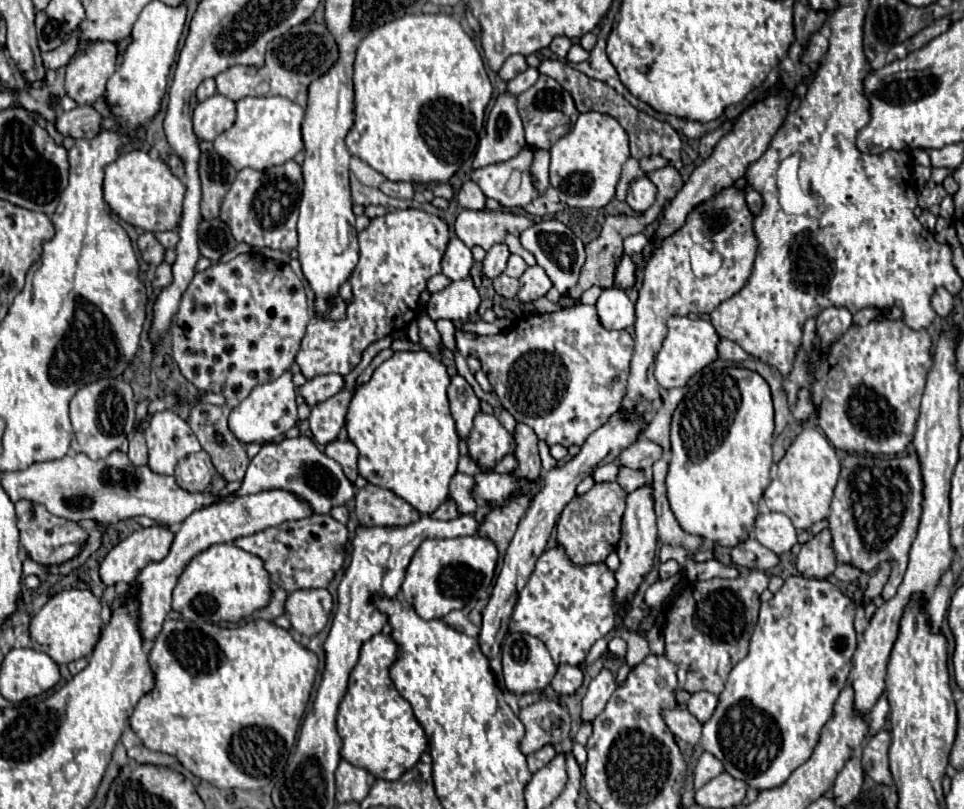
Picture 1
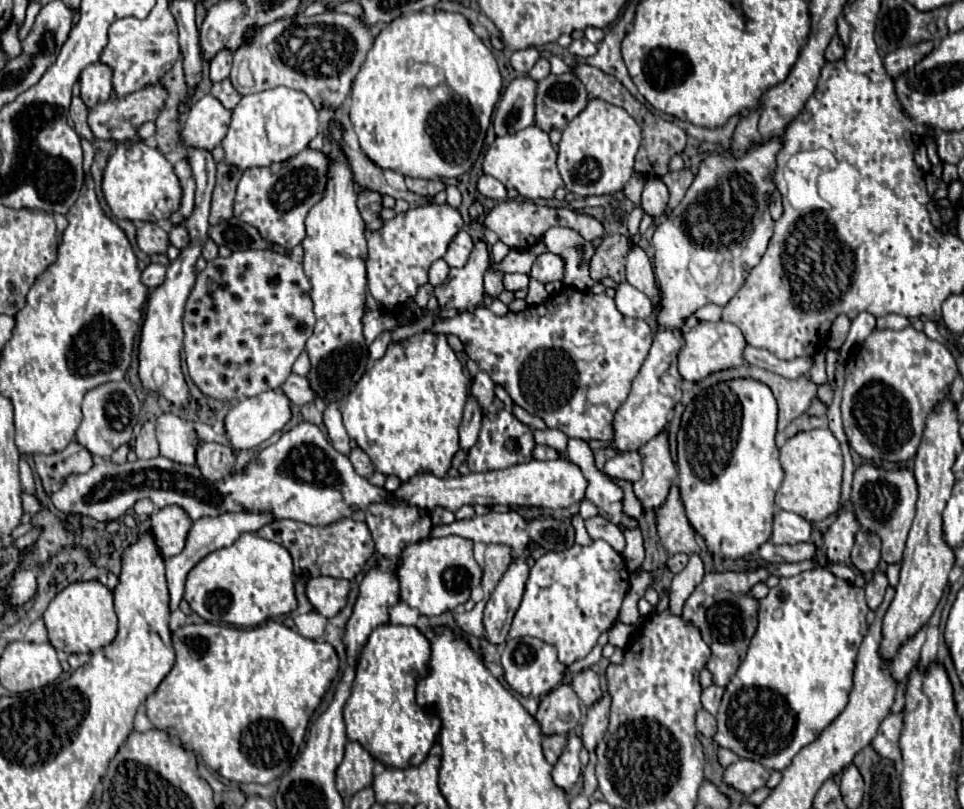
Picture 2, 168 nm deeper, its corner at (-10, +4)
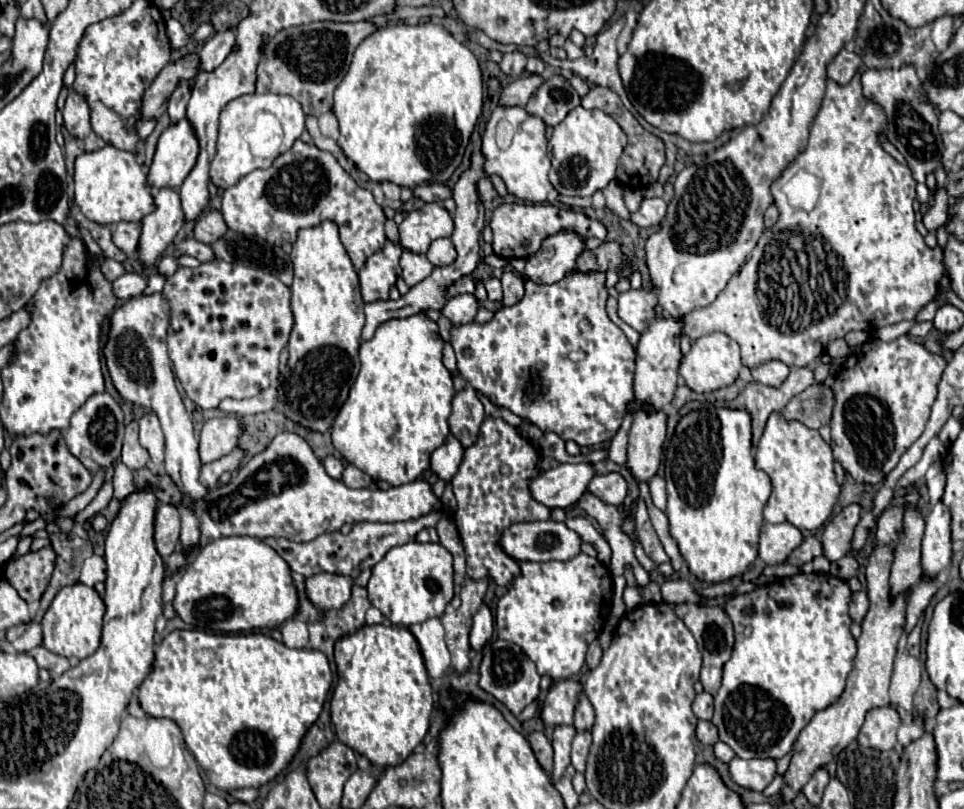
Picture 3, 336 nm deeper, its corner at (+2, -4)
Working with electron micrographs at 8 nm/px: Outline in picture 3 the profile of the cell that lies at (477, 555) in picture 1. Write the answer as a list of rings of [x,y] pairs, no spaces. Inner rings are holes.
[[[408,542],[388,550],[388,554],[372,570],[368,596],[372,604],[398,626],[410,626],[442,616],[446,604],[454,598],[454,568],[450,552],[442,544],[430,542]]]

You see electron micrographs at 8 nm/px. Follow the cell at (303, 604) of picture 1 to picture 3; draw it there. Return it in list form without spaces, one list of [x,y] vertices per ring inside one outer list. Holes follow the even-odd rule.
[[[316,574],[306,580],[306,596],[320,612],[342,608],[350,598],[350,588],[354,580],[336,574]]]

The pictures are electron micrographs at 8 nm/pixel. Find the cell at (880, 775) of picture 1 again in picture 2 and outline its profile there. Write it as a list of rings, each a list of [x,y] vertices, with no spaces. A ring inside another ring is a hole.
[[[890,712],[880,728],[878,728],[878,734],[876,738],[872,740],[872,748],[880,754],[880,756],[886,756],[894,762],[898,762],[902,756],[900,756],[900,746],[898,746],[898,740],[900,740],[900,732],[902,732],[902,712],[894,714]]]

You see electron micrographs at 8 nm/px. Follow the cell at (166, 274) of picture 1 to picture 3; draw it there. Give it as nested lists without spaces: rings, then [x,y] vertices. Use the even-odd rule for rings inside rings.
[[[128,272],[114,280],[114,294],[120,300],[130,300],[134,296],[140,296],[148,286],[148,280],[142,272]]]

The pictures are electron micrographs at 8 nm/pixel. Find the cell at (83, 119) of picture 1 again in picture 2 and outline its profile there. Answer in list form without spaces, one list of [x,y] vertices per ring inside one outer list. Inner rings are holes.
[[[162,84],[146,86],[144,90],[128,94],[124,98],[112,96],[108,102],[102,102],[102,104],[98,104],[98,106],[94,106],[90,110],[90,114],[88,114],[88,126],[92,128],[94,136],[100,138],[100,140],[118,140],[118,142],[132,140],[138,134],[138,128],[144,122],[154,122],[158,118],[158,112],[164,106],[166,96],[168,96],[168,92],[166,92],[166,88]]]

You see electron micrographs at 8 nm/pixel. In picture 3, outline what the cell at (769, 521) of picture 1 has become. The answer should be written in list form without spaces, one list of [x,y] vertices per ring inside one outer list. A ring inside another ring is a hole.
[[[766,522],[760,530],[760,558],[766,564],[782,564],[788,554],[800,546],[804,540],[804,536],[800,534],[798,528],[794,528],[792,524],[770,524]]]

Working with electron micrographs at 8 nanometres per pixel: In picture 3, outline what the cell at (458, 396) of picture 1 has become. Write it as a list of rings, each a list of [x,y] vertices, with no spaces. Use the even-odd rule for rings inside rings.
[[[450,434],[446,438],[446,442],[432,452],[430,468],[438,474],[438,478],[450,482],[462,462],[462,454],[464,454],[464,448],[462,448],[460,440]]]

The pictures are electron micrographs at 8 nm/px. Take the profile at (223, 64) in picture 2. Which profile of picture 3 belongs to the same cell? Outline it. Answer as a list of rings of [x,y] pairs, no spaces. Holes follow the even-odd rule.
[[[232,30],[214,34],[210,40],[206,40],[204,48],[200,50],[200,70],[202,72],[212,72],[214,68],[218,68],[226,56],[232,52],[236,42],[236,36]]]

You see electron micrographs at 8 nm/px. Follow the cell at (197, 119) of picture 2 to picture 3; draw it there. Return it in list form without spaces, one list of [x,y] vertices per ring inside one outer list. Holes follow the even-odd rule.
[[[188,118],[170,124],[156,146],[156,154],[148,172],[152,188],[180,188],[198,160],[198,138]]]

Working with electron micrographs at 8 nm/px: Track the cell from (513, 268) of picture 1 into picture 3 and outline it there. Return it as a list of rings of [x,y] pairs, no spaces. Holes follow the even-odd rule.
[[[462,276],[454,286],[448,288],[448,294],[450,296],[456,296],[456,294],[466,294],[466,292],[474,292],[476,290],[476,280],[474,276]]]

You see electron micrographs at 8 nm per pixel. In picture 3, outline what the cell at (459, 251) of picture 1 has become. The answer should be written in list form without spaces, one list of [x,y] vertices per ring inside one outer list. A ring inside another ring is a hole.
[[[438,238],[430,244],[430,248],[426,252],[426,258],[434,266],[446,266],[446,264],[452,264],[456,260],[456,252],[454,252],[454,246],[448,238]]]

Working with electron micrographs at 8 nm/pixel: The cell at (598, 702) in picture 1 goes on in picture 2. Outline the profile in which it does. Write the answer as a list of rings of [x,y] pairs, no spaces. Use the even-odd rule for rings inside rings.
[[[602,676],[602,690],[604,696],[602,700],[598,700],[594,706],[588,708],[584,726],[582,726],[582,740],[584,740],[584,748],[588,752],[592,752],[596,748],[596,744],[600,742],[600,738],[604,736],[606,728],[608,728],[608,714],[610,714],[610,696],[606,696],[606,678]]]

